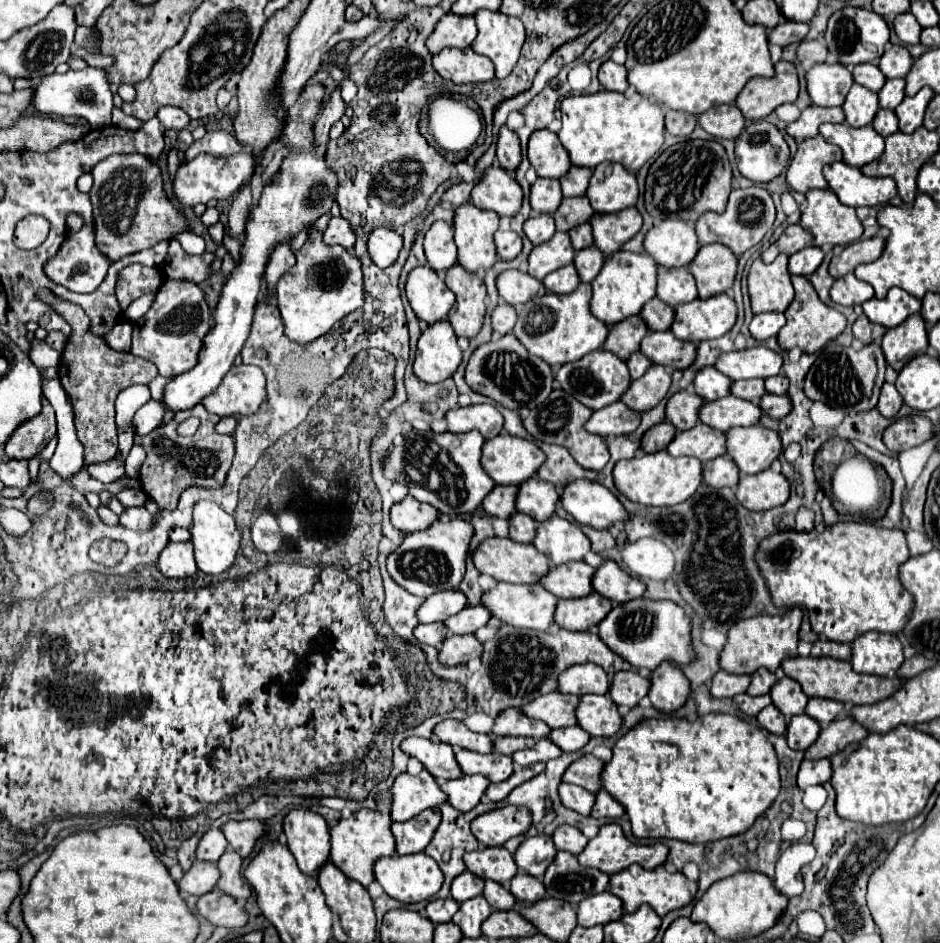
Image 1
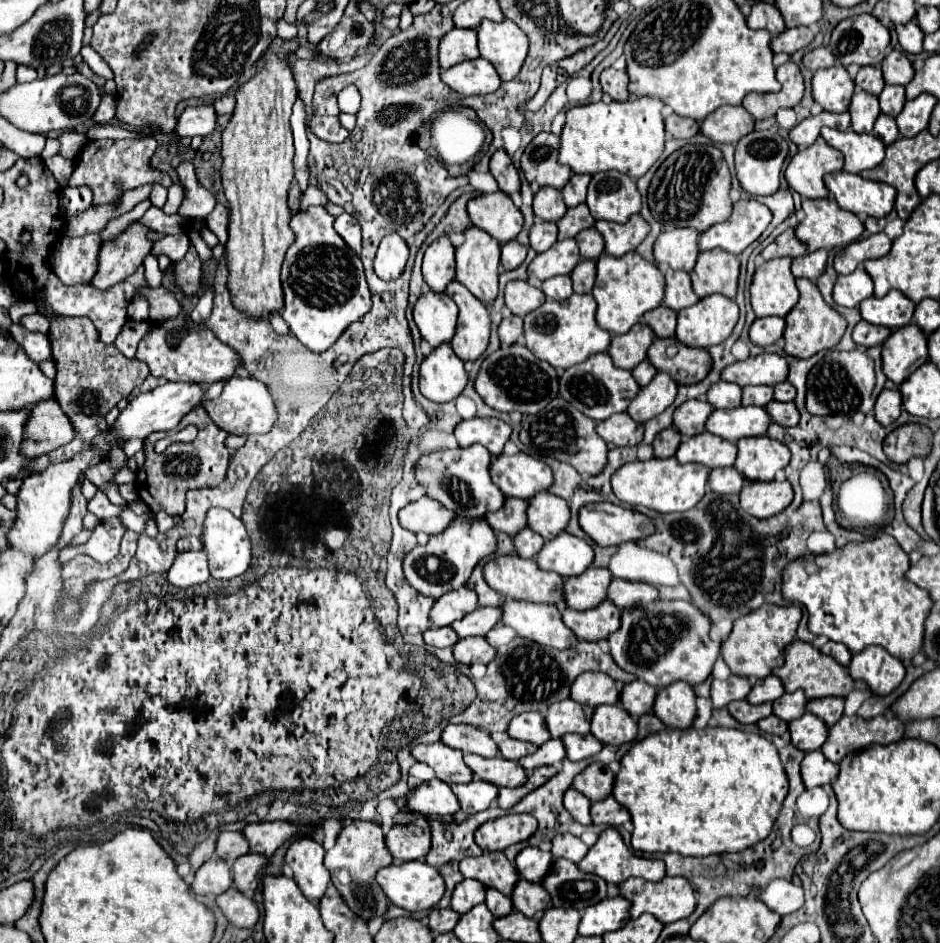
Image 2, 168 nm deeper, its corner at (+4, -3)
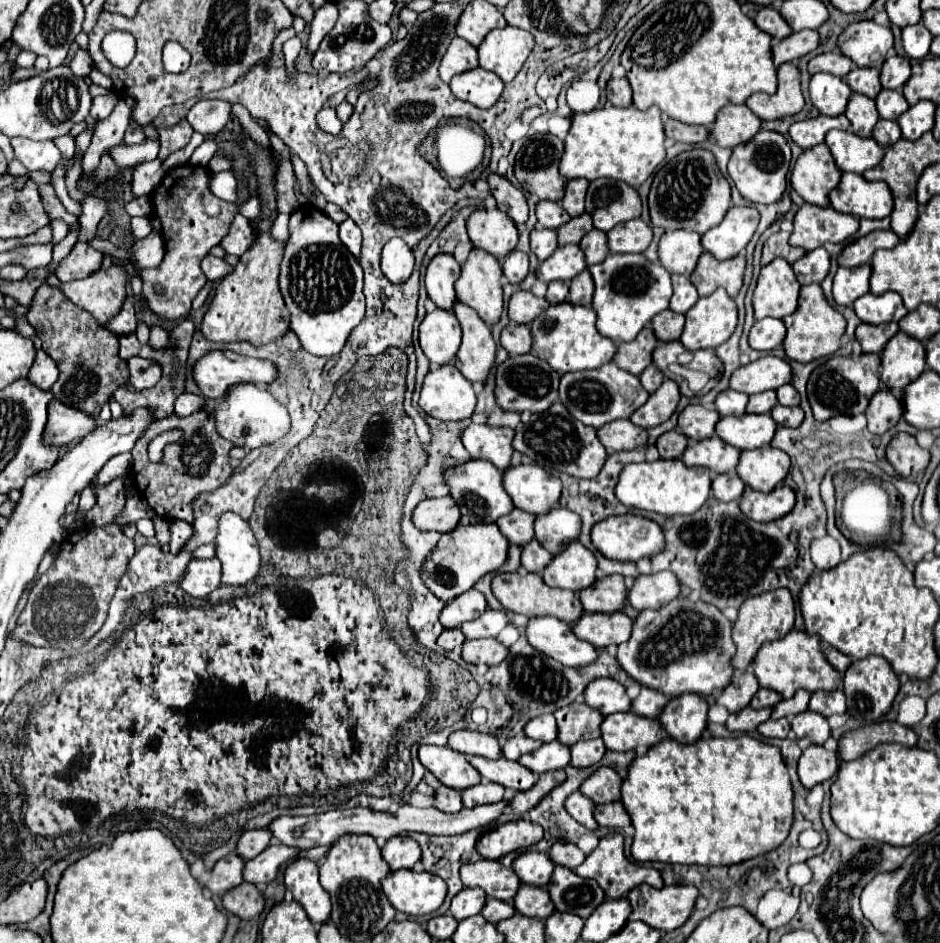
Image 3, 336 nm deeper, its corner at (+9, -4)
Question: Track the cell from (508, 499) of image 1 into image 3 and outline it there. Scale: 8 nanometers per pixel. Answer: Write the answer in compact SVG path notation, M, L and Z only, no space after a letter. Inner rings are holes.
M515 508L515 512L499 518L497 526L509 542L513 542L517 546L525 546L527 542L531 542L535 538L533 536L533 522L535 522L535 516Z

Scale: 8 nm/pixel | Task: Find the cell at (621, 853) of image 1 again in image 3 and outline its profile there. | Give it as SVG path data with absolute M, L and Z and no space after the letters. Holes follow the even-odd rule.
M613 832L607 834L605 838L601 838L599 846L585 858L585 862L575 870L579 876L583 878L593 878L605 892L607 898L625 898L635 886L639 884L649 884L653 888L663 888L663 880L661 874L655 868L645 868L639 864L631 864L625 854L623 854L623 836Z

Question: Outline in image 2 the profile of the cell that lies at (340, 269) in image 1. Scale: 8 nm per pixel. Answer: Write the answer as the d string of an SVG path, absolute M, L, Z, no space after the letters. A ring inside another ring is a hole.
M310 205L304 213L294 215L290 229L296 239L288 247L282 265L284 307L280 315L288 323L290 333L314 353L326 351L342 331L364 317L372 305L362 261L334 231L332 223L334 217L320 205Z

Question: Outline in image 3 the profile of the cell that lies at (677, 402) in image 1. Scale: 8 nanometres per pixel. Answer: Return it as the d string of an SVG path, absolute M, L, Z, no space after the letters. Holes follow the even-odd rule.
M701 404L687 406L679 414L679 430L691 440L705 440L715 434L715 424L719 422L719 412Z

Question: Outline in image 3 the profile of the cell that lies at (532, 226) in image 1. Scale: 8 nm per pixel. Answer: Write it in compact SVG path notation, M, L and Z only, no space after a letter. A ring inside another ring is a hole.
M537 226L531 232L531 250L539 258L539 262L547 260L555 252L555 248L557 248L557 232L555 230L547 230L543 226Z

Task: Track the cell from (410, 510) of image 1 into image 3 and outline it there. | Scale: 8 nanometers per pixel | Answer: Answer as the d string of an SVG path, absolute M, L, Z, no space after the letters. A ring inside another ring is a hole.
M451 496L423 500L413 512L413 524L419 530L429 532L451 532L459 524L461 512Z

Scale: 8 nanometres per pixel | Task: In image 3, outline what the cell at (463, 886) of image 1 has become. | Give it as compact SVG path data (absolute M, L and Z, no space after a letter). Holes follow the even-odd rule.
M463 888L453 900L451 900L451 914L455 920L465 920L469 916L475 916L485 906L485 892L481 888Z

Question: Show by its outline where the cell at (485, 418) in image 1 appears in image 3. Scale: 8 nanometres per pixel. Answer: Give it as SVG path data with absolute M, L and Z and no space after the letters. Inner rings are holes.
M469 424L461 436L463 446L475 460L489 460L499 470L507 470L511 466L513 446L511 440L515 430L511 428L497 428L497 426L479 426Z

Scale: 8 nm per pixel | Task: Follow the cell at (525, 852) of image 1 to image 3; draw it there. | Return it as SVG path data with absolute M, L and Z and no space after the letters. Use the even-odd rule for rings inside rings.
M527 850L519 854L513 862L513 872L519 876L519 880L523 884L539 886L539 888L545 888L549 884L553 868L555 864L549 860L549 856L535 850Z

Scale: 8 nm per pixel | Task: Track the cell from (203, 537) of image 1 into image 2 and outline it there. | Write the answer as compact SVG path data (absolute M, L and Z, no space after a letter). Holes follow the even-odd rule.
M214 507L206 513L202 543L208 555L208 569L212 579L232 579L236 575L242 575L250 567L250 537L244 529L244 523L230 511Z

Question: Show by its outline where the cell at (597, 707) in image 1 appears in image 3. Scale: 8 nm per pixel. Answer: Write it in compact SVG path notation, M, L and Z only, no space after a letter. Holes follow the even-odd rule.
M617 712L605 716L601 724L603 742L609 750L629 752L647 750L665 738L665 730L659 720L649 720L633 712Z

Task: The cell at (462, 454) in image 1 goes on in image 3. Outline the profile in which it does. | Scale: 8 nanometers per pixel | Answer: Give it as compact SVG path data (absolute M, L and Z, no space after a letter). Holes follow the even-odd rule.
M469 460L461 466L449 468L445 480L451 486L451 498L459 504L465 524L491 524L497 518L511 514L515 508L511 496L503 488L503 472L485 460Z

